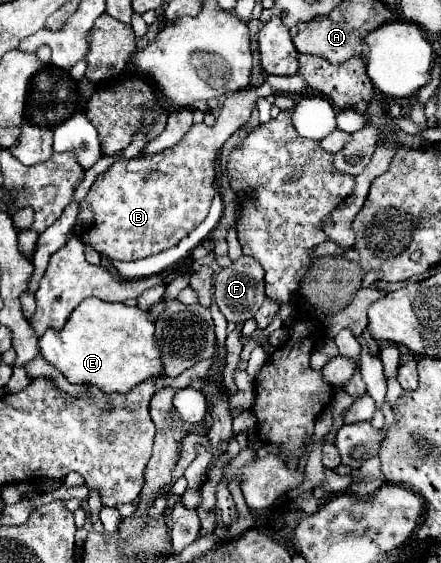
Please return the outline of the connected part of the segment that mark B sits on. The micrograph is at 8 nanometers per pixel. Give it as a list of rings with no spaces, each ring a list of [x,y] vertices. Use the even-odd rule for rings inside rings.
[[[299,74],[267,76],[257,90],[251,88],[229,94],[221,104],[215,126],[193,124],[179,144],[159,154],[145,154],[133,160],[115,156],[115,162],[99,174],[79,204],[79,208],[89,206],[93,210],[93,226],[81,234],[81,242],[111,260],[139,260],[179,244],[181,238],[207,218],[215,196],[217,154],[229,136],[249,122],[257,98],[267,98],[277,92],[301,94],[303,88],[307,86]]]

